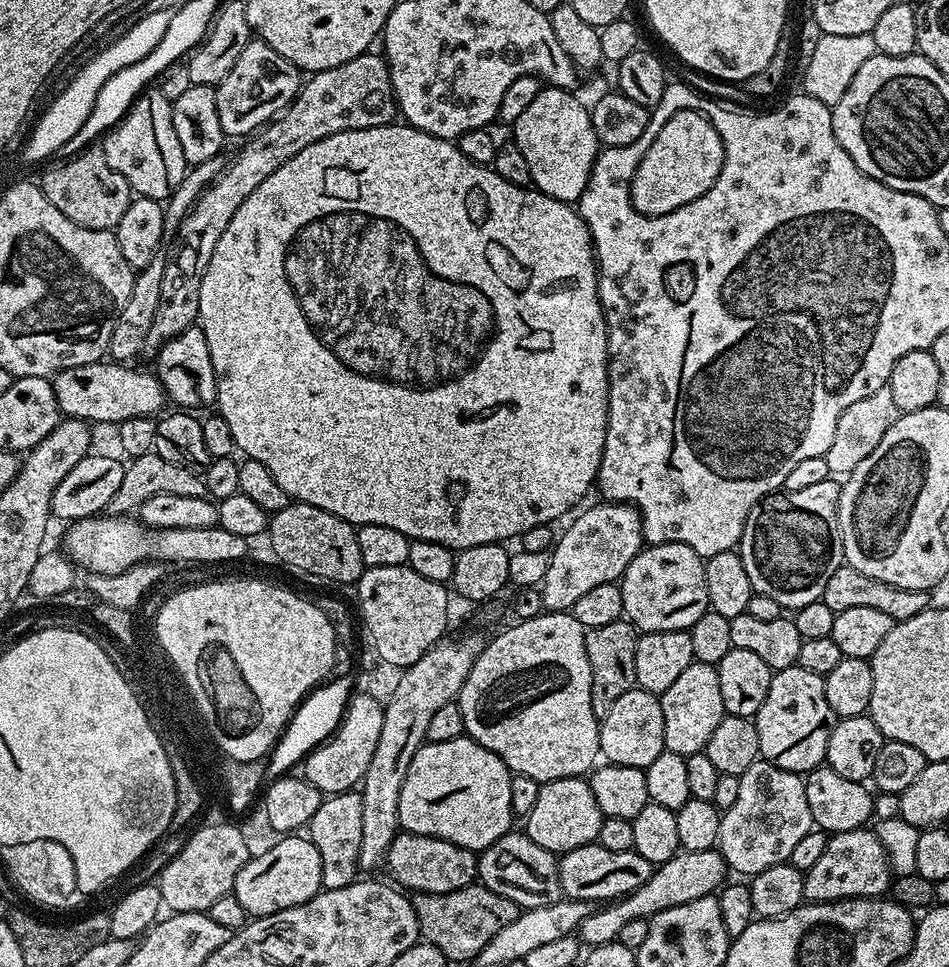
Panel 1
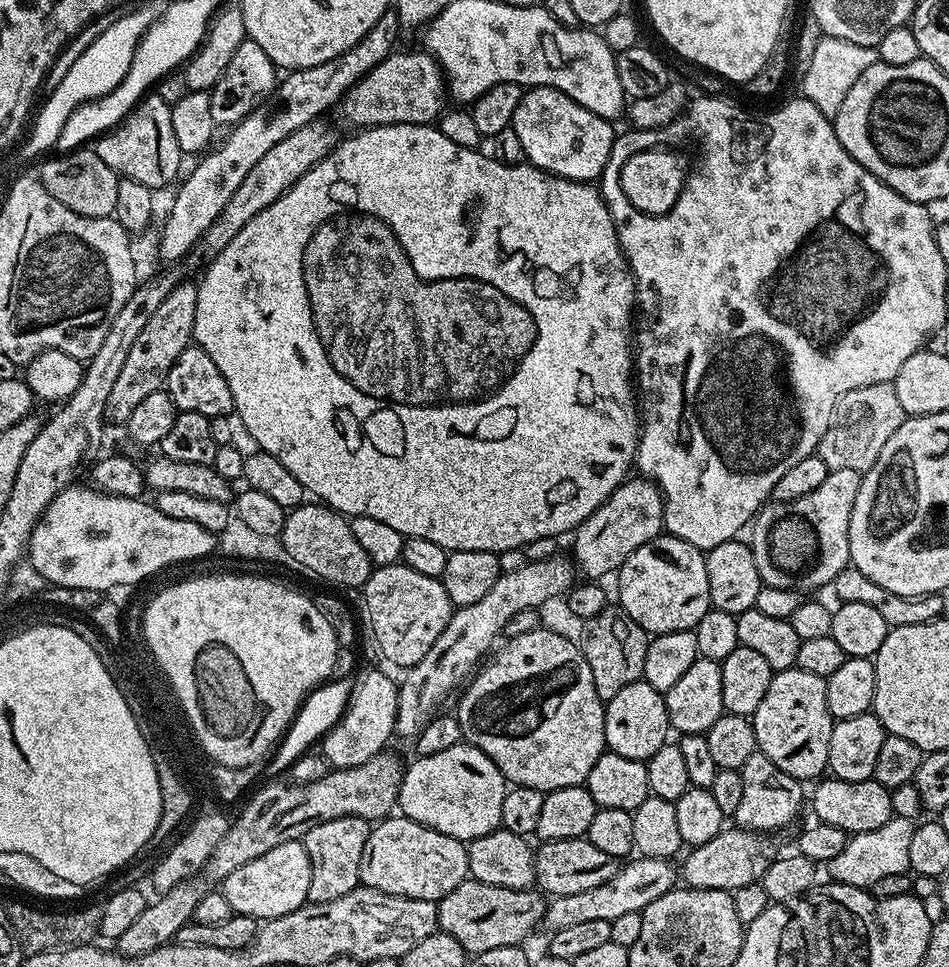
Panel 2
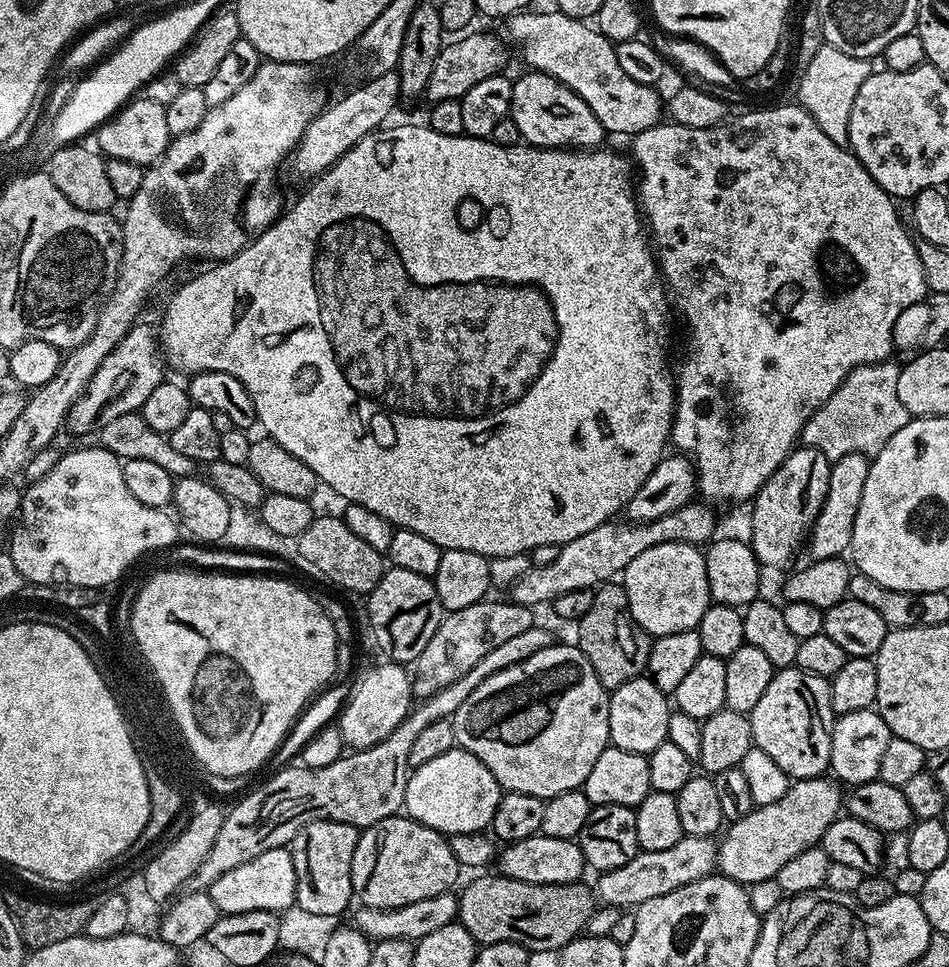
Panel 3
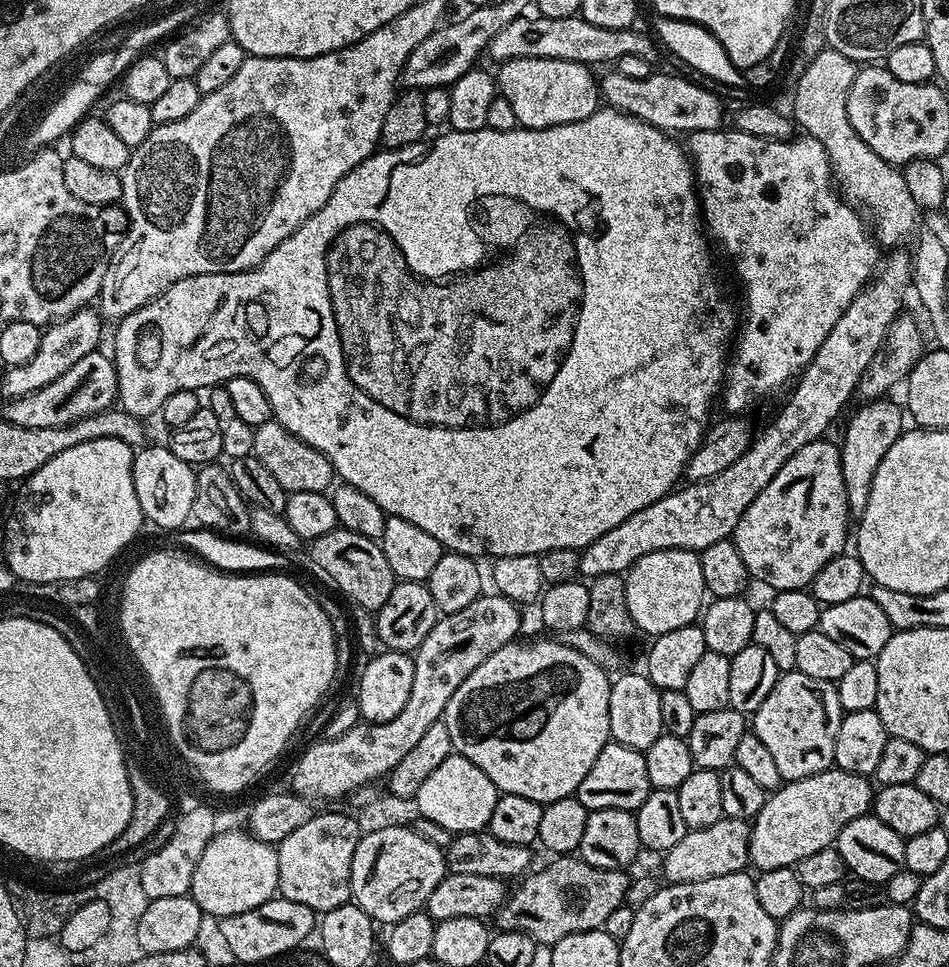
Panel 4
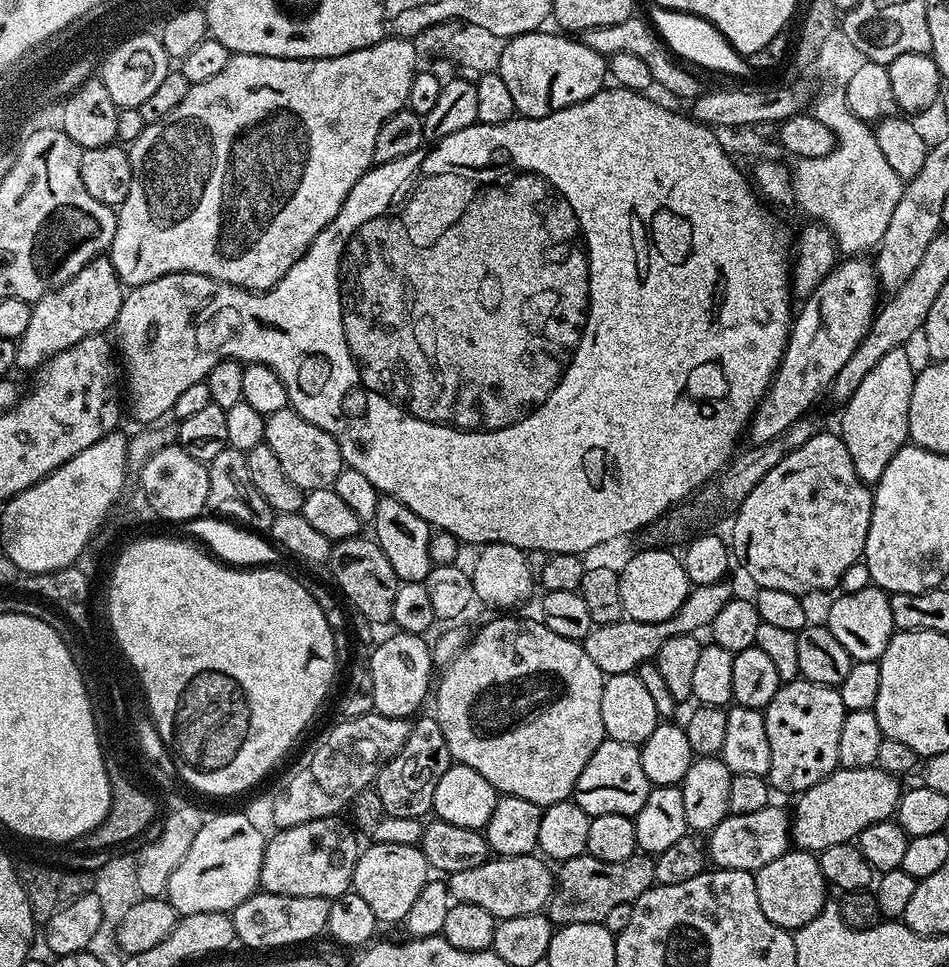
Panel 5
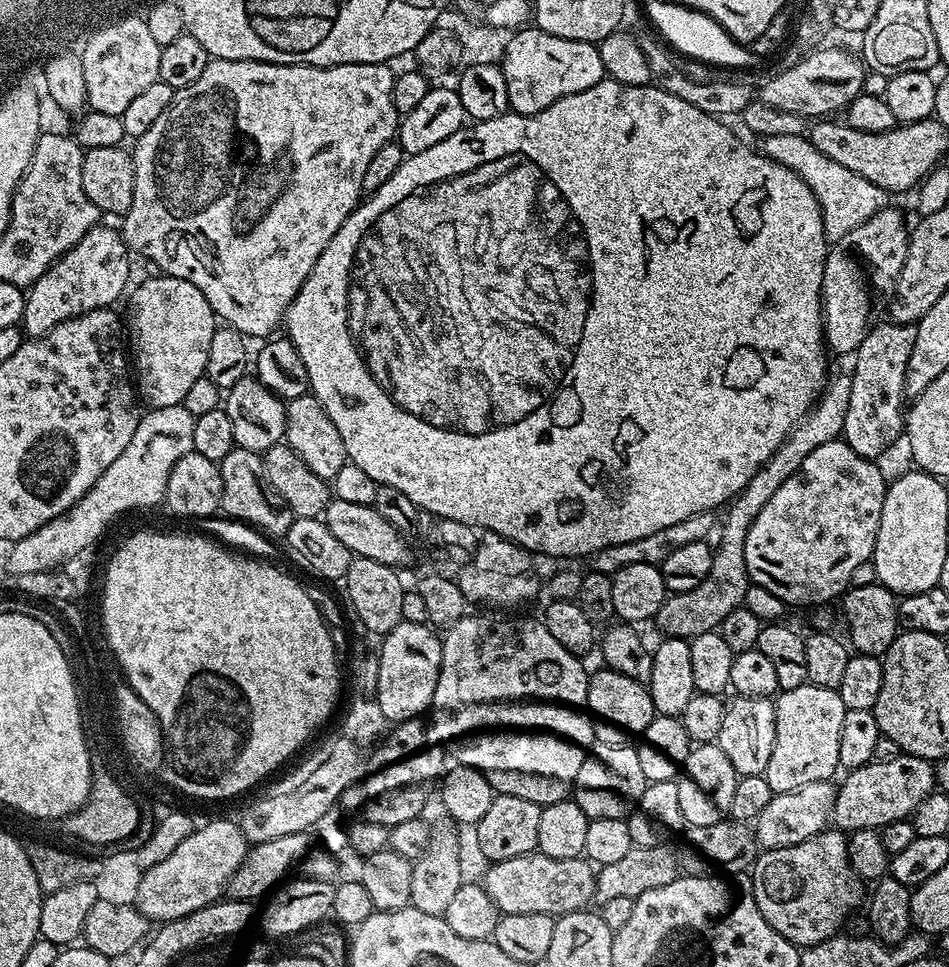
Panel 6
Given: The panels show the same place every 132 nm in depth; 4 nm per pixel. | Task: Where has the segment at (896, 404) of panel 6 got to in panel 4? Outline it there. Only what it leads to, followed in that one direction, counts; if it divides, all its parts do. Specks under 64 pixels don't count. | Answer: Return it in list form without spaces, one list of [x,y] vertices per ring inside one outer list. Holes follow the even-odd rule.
[[[892,398],[869,400],[861,405],[848,420],[848,429],[844,432],[844,444],[842,443],[840,448],[842,482],[846,482],[848,510],[852,514],[866,510],[866,502],[870,502],[870,486],[874,486],[874,474],[878,474],[878,466],[882,458],[886,458],[886,450],[894,446],[894,442],[906,428],[905,413],[901,405],[899,408]]]

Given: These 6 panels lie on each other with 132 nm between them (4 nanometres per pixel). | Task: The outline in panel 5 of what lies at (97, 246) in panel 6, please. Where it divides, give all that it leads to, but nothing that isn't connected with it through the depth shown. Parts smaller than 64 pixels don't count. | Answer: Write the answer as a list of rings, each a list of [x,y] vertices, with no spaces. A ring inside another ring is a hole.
[[[103,255],[91,260],[78,274],[74,274],[74,278],[70,278],[70,282],[66,282],[66,286],[32,304],[26,334],[16,341],[16,368],[39,370],[51,356],[70,350],[70,346],[84,338],[107,333],[115,325],[125,295],[125,285],[121,284],[111,259]]]

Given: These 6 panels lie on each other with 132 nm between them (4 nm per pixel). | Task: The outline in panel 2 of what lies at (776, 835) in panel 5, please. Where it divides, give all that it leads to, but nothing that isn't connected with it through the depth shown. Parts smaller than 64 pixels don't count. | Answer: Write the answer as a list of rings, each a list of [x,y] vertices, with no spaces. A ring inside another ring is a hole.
[[[632,858],[627,861],[610,882],[602,882],[602,886],[594,886],[594,890],[581,890],[579,894],[557,896],[545,907],[543,927],[549,933],[566,930],[566,926],[575,926],[581,922],[595,920],[613,920],[622,914],[643,912],[654,898],[662,898],[670,889],[677,887],[678,872],[672,869],[672,860],[662,858]]]

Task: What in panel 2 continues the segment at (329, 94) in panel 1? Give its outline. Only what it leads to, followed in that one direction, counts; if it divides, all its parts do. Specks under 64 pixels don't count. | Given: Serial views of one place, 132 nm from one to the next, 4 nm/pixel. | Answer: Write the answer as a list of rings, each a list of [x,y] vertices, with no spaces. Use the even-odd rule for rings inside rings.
[[[394,50],[382,62],[378,62],[378,66],[374,66],[374,70],[362,77],[340,100],[338,112],[344,115],[346,123],[353,124],[353,129],[377,128],[380,124],[432,124],[439,121],[446,108],[446,81],[439,62],[426,50],[400,51]],[[178,282],[162,302],[162,306],[158,306],[156,313],[150,317],[150,322],[146,322],[142,334],[138,334],[134,346],[130,346],[130,355],[122,365],[118,382],[114,382],[114,390],[110,390],[110,398],[104,411],[105,421],[109,425],[127,425],[130,414],[134,414],[136,407],[149,394],[159,392],[167,385],[170,366],[174,366],[174,362],[178,362],[178,354],[182,354],[182,350],[186,350],[193,343],[192,331],[197,306],[197,285]]]

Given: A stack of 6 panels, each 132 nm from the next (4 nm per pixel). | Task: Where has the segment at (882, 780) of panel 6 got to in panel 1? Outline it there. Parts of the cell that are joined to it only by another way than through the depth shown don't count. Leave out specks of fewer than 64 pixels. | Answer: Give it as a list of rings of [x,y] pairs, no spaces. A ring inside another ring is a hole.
[[[716,848],[698,850],[697,852],[677,852],[670,862],[653,867],[650,878],[638,886],[629,896],[622,896],[597,907],[582,922],[578,936],[585,945],[610,944],[616,940],[618,930],[634,918],[650,918],[670,906],[682,906],[682,902],[694,902],[694,898],[711,896],[725,883],[726,865],[723,856]]]

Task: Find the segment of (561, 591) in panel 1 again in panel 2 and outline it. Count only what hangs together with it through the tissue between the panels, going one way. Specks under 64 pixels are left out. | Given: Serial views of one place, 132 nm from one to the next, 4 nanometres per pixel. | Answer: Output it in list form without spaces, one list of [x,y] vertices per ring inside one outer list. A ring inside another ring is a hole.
[[[651,478],[625,479],[612,491],[610,498],[586,518],[586,522],[576,524],[576,537],[572,540],[574,564],[588,578],[604,578],[607,572],[615,573],[630,558],[638,546],[646,546],[664,532],[664,496],[660,487]]]

